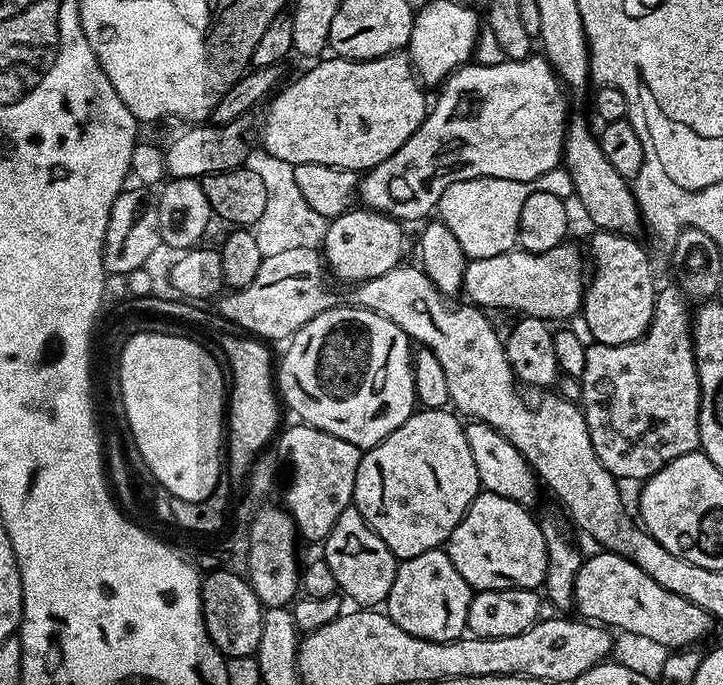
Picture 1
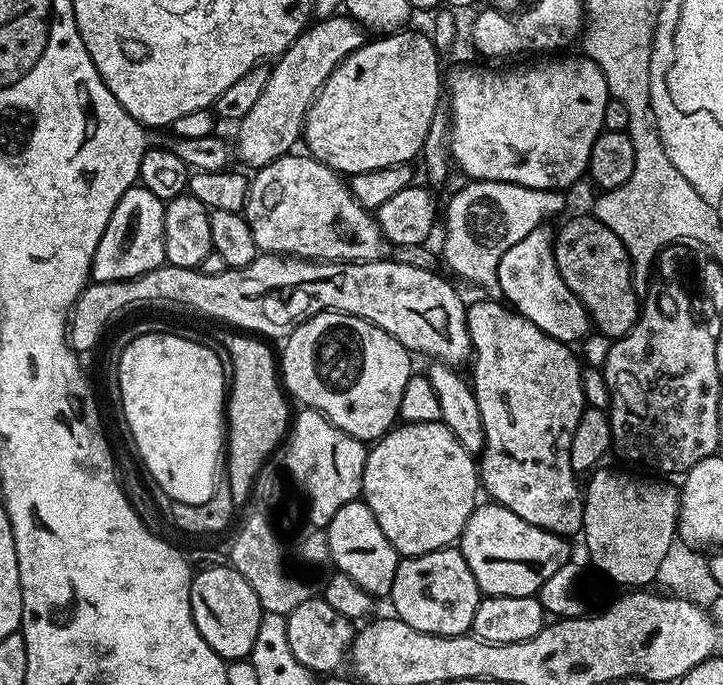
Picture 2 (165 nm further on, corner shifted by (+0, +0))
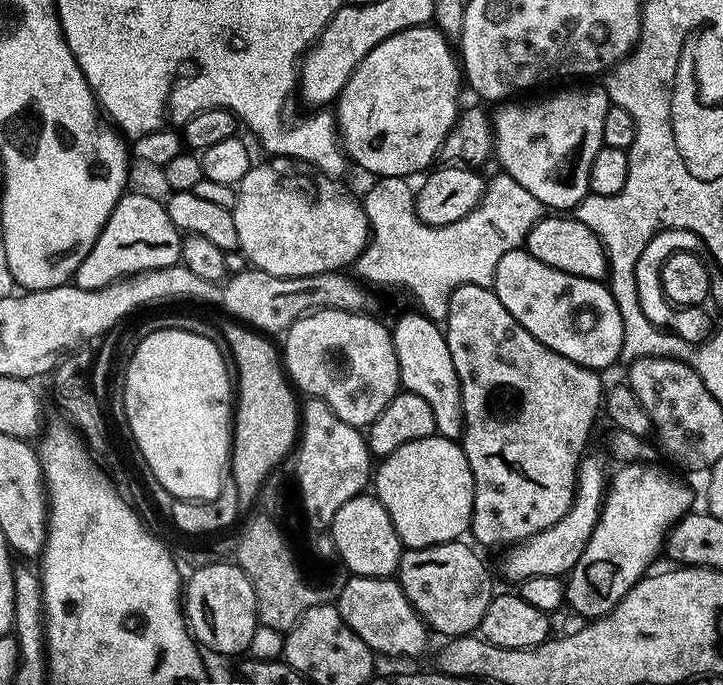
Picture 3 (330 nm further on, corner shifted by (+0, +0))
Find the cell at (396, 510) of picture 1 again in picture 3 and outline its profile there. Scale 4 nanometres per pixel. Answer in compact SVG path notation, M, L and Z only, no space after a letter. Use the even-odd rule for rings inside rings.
M439 434L418 438L414 442L406 442L394 454L383 457L379 461L380 469L374 472L374 495L382 502L386 514L390 514L390 522L394 522L394 530L398 534L401 545L409 548L429 548L435 544L450 544L461 539L460 536L472 527L472 511L474 510L474 474L470 470L470 462L466 458L463 447L455 440L447 440Z

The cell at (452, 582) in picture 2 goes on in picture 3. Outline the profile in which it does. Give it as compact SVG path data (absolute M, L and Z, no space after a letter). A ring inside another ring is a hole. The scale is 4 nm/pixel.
M464 542L407 549L400 557L398 583L429 629L441 632L444 638L475 633L494 595L487 566Z

